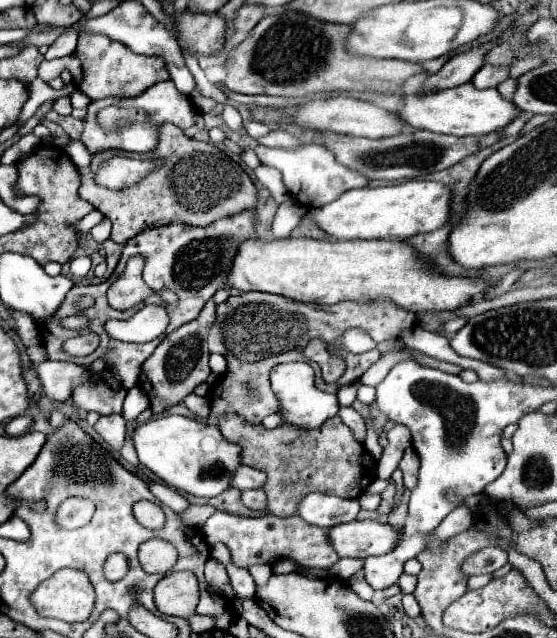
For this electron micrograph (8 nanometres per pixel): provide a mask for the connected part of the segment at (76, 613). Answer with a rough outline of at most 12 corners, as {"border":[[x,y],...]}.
{"border":[[61,569],[32,593],[37,611],[85,621],[93,587],[81,571]]}

